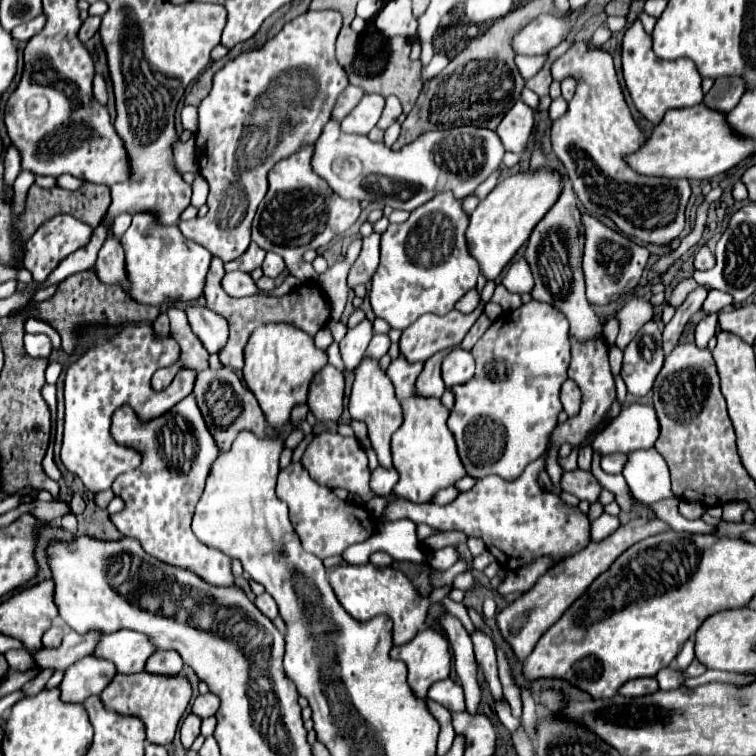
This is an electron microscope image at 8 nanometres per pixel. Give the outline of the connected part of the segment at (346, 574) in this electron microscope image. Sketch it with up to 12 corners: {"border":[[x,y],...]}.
{"border":[[342,563],[330,585],[358,621],[388,615],[394,645],[422,629],[433,601],[392,567]]}

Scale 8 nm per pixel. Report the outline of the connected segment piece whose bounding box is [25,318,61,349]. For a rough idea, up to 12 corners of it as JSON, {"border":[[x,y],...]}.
{"border":[[29,318],[25,331],[44,333],[54,348],[61,347],[60,335],[45,321]]}

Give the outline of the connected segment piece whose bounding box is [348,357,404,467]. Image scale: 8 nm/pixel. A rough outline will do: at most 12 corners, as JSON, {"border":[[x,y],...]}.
{"border":[[376,359],[356,369],[350,415],[366,421],[382,467],[402,425],[394,385]]}

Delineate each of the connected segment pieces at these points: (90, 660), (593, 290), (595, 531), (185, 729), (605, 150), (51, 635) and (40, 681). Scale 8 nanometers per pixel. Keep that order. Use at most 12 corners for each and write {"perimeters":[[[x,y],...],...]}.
{"perimeters":[[[88,655],[70,665],[62,701],[82,703],[114,679],[114,663]],[[584,215],[586,295],[638,287],[650,253]],[[602,513],[592,523],[592,539],[602,541],[620,525],[618,517]],[[186,715],[180,729],[184,749],[190,749],[200,735],[202,719]],[[574,43],[578,81],[552,149],[586,211],[624,235],[678,239],[688,179],[640,175],[646,137],[612,57]],[[60,623],[44,633],[44,647],[60,647],[64,635]],[[42,669],[22,687],[26,695],[36,695],[46,687],[54,669]]]}

